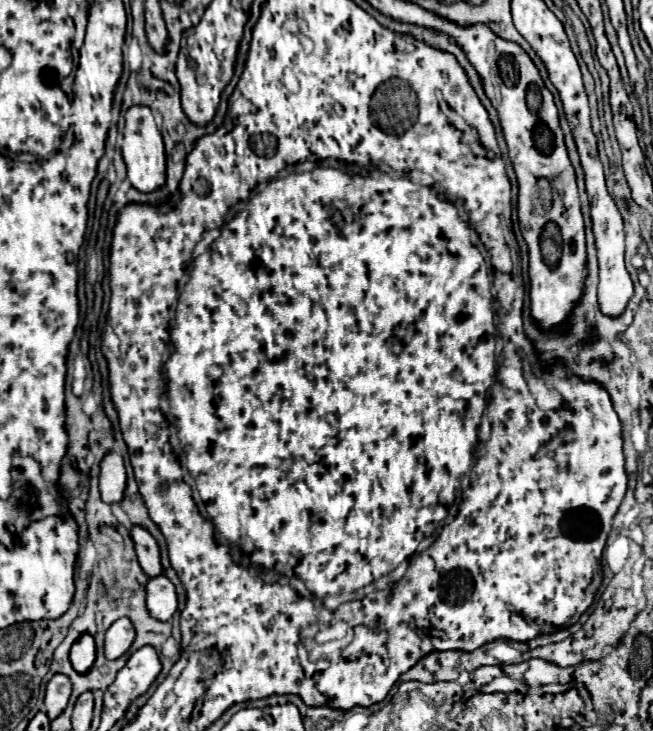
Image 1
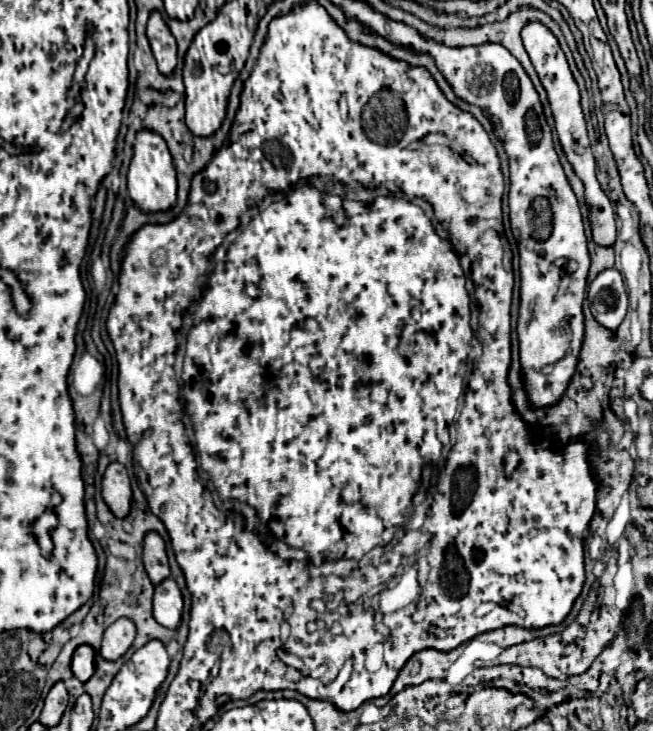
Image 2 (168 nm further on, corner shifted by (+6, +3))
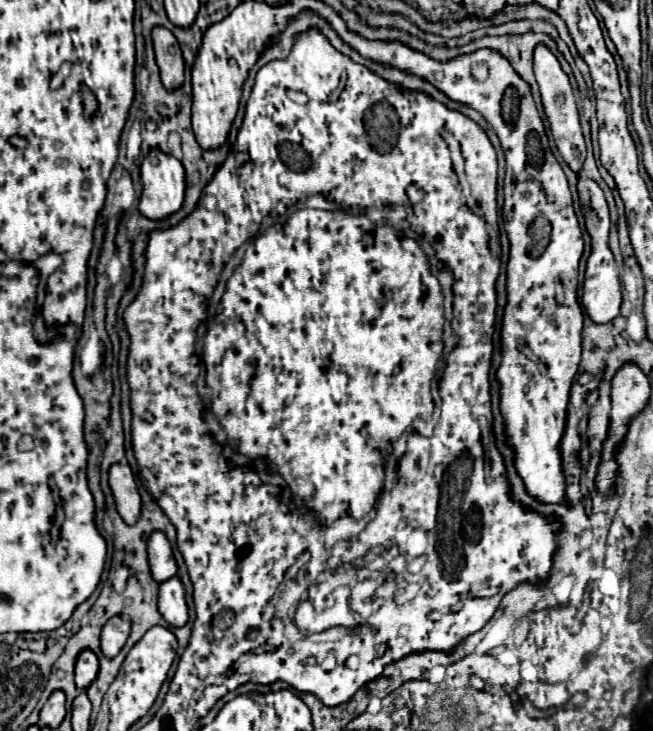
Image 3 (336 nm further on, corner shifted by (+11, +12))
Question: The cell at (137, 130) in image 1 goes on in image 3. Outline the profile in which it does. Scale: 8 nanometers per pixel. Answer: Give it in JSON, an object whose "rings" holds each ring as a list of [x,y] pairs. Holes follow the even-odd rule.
{"rings":[[[151,150],[149,156],[145,156],[145,160],[141,162],[141,180],[143,180],[143,194],[139,200],[139,212],[145,218],[165,220],[181,208],[185,198],[185,170],[177,158],[167,156],[161,150]]]}

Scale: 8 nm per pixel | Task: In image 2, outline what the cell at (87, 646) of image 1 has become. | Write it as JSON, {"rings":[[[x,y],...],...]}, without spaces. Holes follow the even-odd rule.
{"rings":[[[80,645],[74,655],[72,655],[72,673],[78,677],[82,683],[90,679],[94,673],[94,649],[90,645]]]}

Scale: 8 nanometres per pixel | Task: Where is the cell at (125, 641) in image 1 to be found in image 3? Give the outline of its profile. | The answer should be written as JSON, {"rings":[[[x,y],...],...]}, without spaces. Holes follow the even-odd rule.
{"rings":[[[121,616],[111,618],[103,632],[101,632],[101,650],[107,658],[115,658],[119,654],[119,650],[125,646],[127,638],[131,632],[131,624],[127,620],[123,620]]]}

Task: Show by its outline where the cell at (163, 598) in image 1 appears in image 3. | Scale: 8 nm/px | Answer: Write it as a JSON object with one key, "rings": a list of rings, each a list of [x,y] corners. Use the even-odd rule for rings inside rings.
{"rings":[[[177,576],[159,586],[159,612],[173,628],[181,628],[189,622],[185,590]]]}

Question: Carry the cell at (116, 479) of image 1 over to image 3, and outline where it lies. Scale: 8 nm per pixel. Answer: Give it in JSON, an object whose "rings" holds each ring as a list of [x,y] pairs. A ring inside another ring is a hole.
{"rings":[[[113,464],[109,470],[109,486],[113,490],[117,512],[127,524],[135,524],[141,516],[141,496],[129,464]]]}

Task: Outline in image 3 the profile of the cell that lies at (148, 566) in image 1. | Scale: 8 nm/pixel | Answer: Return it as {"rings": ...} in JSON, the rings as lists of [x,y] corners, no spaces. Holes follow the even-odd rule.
{"rings":[[[153,532],[149,538],[149,566],[157,582],[165,582],[177,574],[177,562],[171,552],[171,544],[163,532]]]}

